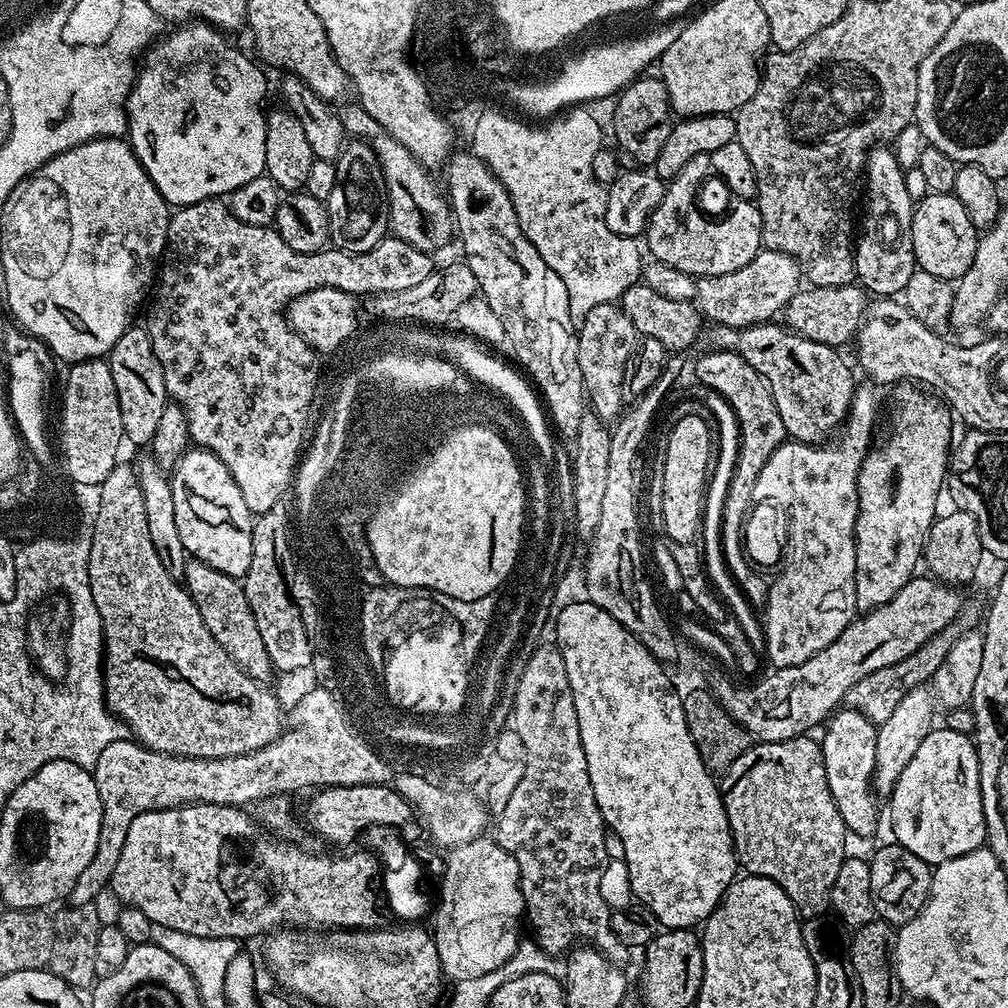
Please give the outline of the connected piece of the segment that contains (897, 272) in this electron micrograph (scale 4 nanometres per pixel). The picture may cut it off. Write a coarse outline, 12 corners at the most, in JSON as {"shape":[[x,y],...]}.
{"shape":[[893,149],[868,153],[854,240],[865,293],[896,298],[917,272],[914,195]]}

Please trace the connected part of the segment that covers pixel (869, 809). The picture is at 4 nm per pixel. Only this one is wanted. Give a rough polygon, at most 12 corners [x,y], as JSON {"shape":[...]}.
{"shape":[[857,708],[819,741],[834,806],[853,837],[880,820],[872,787],[877,725]]}

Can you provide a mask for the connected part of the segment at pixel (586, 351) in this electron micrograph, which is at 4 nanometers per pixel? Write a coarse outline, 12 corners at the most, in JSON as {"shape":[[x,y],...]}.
{"shape":[[619,303],[579,321],[579,369],[601,421],[623,411],[638,333]]}

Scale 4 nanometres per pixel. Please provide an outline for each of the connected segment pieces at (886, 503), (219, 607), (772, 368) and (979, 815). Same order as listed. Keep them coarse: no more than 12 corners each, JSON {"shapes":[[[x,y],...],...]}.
{"shapes":[[[901,383],[858,474],[856,606],[917,575],[954,416]],[[191,558],[182,581],[214,642],[274,676],[243,583]],[[780,322],[707,329],[768,384],[789,437],[823,444],[858,380]],[[922,738],[890,803],[895,843],[935,866],[985,847],[975,743]]]}

